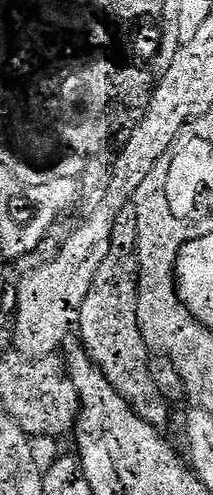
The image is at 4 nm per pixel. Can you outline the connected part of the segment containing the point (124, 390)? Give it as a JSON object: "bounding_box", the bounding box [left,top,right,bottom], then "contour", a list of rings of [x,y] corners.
{"bounding_box":[77,204,170,428],"contour":[[[132,204],[125,206],[120,216],[116,216],[116,224],[112,228],[112,248],[114,254],[110,258],[108,270],[104,265],[104,270],[96,272],[96,280],[84,300],[82,313],[78,316],[77,333],[82,345],[89,351],[90,358],[100,368],[100,372],[104,372],[108,384],[120,392],[120,396],[145,422],[162,428],[170,418],[170,410],[166,407],[161,388],[154,383],[154,374],[150,371],[151,351],[140,332],[138,230],[136,208]]]}

